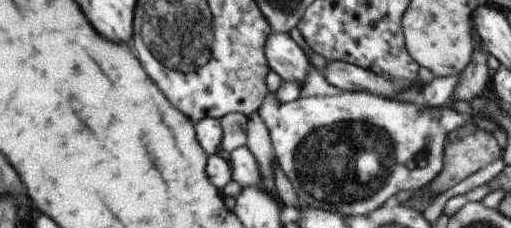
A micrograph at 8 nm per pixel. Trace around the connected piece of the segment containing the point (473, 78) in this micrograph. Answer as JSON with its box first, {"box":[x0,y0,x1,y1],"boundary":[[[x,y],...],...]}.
{"box":[452,44,491,102],"boundary":[[[476,44],[471,61],[462,69],[458,85],[452,91],[452,100],[460,99],[460,101],[470,102],[470,99],[481,95],[488,76],[491,74],[486,67],[487,56],[488,53],[482,49],[482,45]]]}

